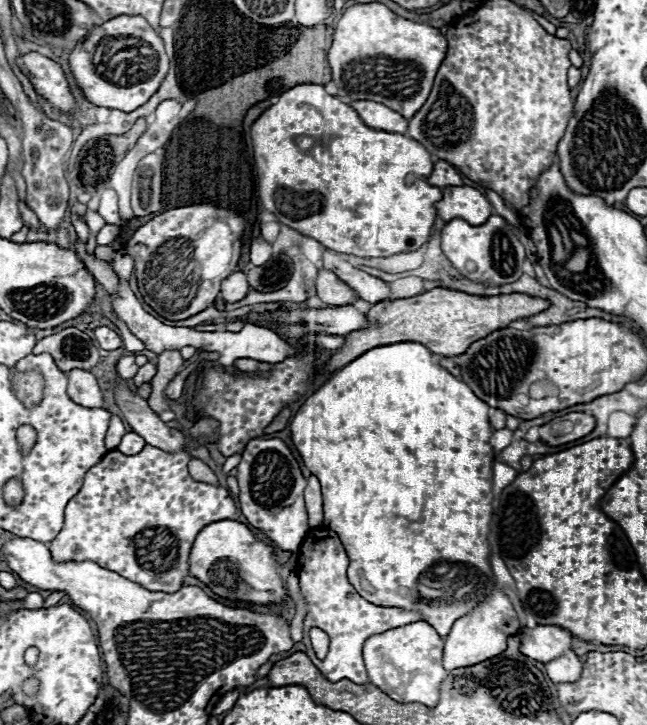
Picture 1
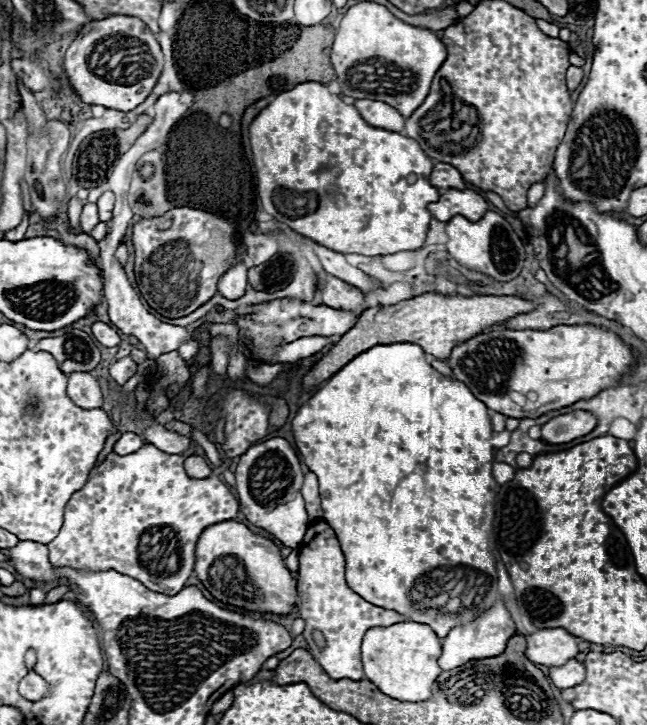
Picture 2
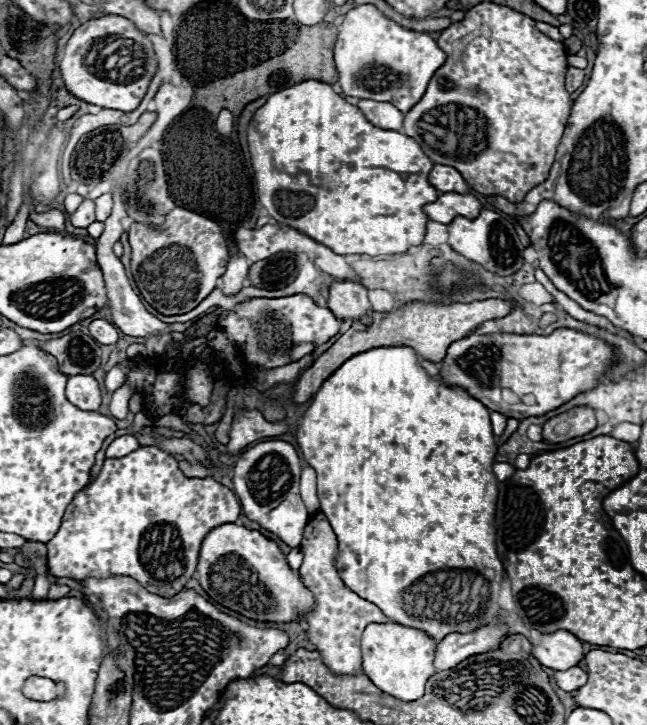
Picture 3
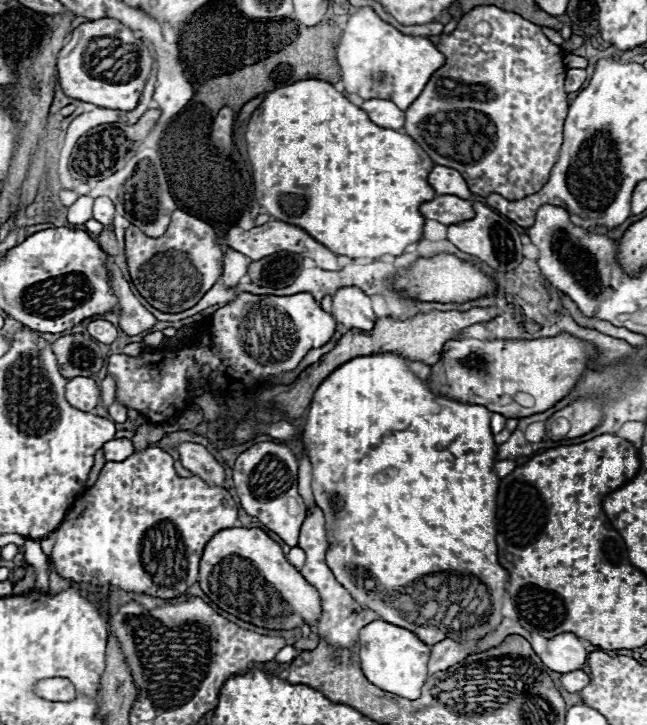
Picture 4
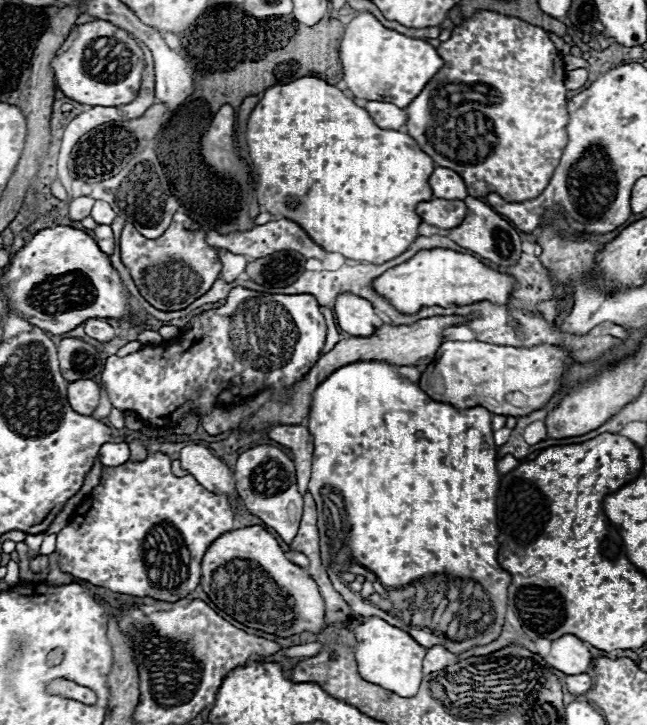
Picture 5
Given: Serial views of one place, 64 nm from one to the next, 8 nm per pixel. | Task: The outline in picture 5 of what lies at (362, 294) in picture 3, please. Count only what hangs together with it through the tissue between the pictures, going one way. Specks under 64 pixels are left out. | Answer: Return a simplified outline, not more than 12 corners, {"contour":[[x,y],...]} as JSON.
{"contour":[[350,292],[334,302],[336,322],[350,336],[382,324],[372,304]]}

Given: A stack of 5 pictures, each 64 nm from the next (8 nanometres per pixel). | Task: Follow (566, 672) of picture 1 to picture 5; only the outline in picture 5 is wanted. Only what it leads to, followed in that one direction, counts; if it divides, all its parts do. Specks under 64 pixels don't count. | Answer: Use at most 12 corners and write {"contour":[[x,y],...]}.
{"contour":[[588,674],[566,676],[566,688],[576,696],[592,686]]}

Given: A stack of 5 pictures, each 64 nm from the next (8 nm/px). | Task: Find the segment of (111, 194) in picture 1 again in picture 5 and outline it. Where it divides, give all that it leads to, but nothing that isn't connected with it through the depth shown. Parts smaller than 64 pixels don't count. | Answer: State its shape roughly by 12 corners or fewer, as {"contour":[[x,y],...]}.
{"contour":[[96,200],[92,218],[98,224],[112,224],[116,212],[104,200]]}

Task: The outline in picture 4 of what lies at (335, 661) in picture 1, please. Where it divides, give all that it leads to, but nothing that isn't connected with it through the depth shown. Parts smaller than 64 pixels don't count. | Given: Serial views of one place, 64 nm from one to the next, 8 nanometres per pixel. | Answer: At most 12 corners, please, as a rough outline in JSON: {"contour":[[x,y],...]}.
{"contour":[[302,528],[300,574],[318,590],[318,640],[354,650],[360,628],[380,620],[336,582],[326,528]]}

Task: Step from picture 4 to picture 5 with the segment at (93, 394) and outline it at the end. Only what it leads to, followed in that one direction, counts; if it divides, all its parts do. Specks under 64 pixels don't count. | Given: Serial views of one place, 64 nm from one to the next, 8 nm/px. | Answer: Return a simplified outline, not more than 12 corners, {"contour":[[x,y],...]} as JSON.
{"contour":[[94,380],[68,384],[68,402],[80,414],[92,414],[100,400]]}

